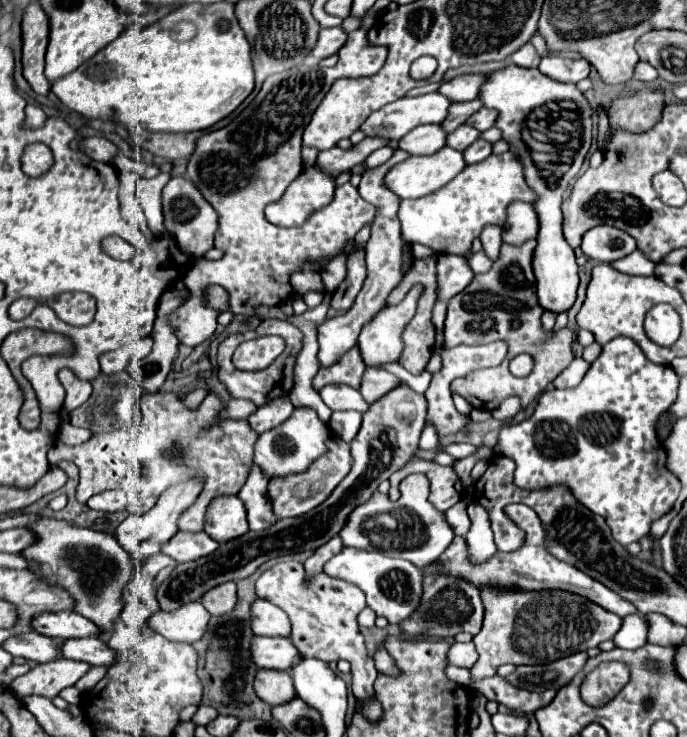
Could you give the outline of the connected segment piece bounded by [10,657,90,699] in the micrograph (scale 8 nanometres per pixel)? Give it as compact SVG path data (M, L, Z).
M60 657L50 663L40 663L26 675L16 677L10 683L10 689L20 699L26 695L42 695L42 697L52 699L62 689L76 685L76 681L82 679L88 673L88 669L90 669L88 663Z

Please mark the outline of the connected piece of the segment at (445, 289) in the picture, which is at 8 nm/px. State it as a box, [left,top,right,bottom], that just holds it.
[438,255,474,299]

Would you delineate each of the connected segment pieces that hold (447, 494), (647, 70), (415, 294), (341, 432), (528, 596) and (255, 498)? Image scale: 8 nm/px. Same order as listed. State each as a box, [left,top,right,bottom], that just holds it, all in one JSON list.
[[388,455,463,511],[634,61,658,83],[358,284,423,367],[330,411,362,441],[470,589,622,681],[238,465,278,531]]

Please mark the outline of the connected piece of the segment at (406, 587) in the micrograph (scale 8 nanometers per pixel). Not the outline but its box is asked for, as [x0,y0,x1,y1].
[324,547,422,625]

